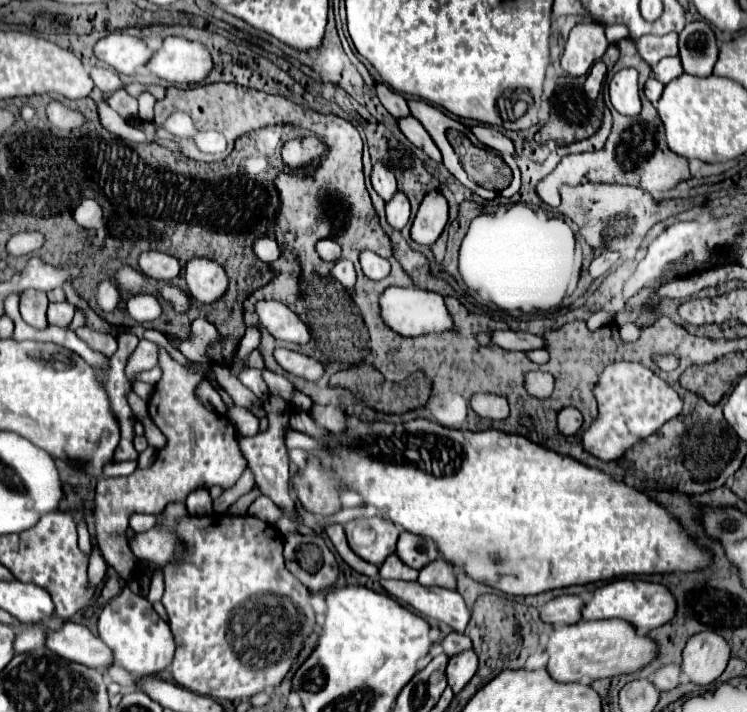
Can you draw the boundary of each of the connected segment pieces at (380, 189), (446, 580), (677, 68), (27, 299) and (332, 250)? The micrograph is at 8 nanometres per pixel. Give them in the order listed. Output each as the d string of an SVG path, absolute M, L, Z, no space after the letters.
M380 162L374 164L370 180L372 180L372 186L378 192L378 196L384 198L384 202L390 202L394 198L394 194L398 190L396 188L396 178L390 170L384 170L384 166L380 166Z
M436 558L428 566L420 570L416 580L422 586L442 586L442 588L456 588L456 578L452 574L452 566L444 562L444 558Z
M674 56L674 58L662 58L662 60L658 62L658 66L652 70L652 76L666 86L670 80L682 76L682 72L684 72L684 70L682 70L682 66L680 66L680 58Z
M24 290L20 296L20 314L26 324L44 330L48 326L46 320L46 308L48 308L48 298L46 292L40 290Z
M333 238L318 241L315 249L324 261L337 261L342 251L341 246Z

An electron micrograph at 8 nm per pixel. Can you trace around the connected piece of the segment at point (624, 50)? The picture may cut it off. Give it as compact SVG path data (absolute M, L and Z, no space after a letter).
M628 38L620 40L620 42L618 42L618 48L620 48L620 58L618 58L618 62L616 62L614 70L622 70L622 68L636 68L636 70L638 70L638 74L640 74L640 90L642 90L644 82L646 82L646 80L648 80L648 76L650 76L650 66L648 66L640 56L638 56L638 52L636 52L634 44L632 44Z

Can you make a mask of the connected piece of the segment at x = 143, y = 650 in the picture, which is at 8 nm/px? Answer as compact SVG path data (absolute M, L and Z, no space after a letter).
M124 586L122 592L102 608L98 616L98 638L112 650L114 662L134 676L158 674L172 662L174 638L170 626L160 620L146 598L134 594L128 586Z

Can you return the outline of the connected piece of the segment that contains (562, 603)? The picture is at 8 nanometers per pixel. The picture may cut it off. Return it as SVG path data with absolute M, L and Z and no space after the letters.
M558 596L540 608L540 620L552 626L576 624L580 620L582 600L578 596Z

